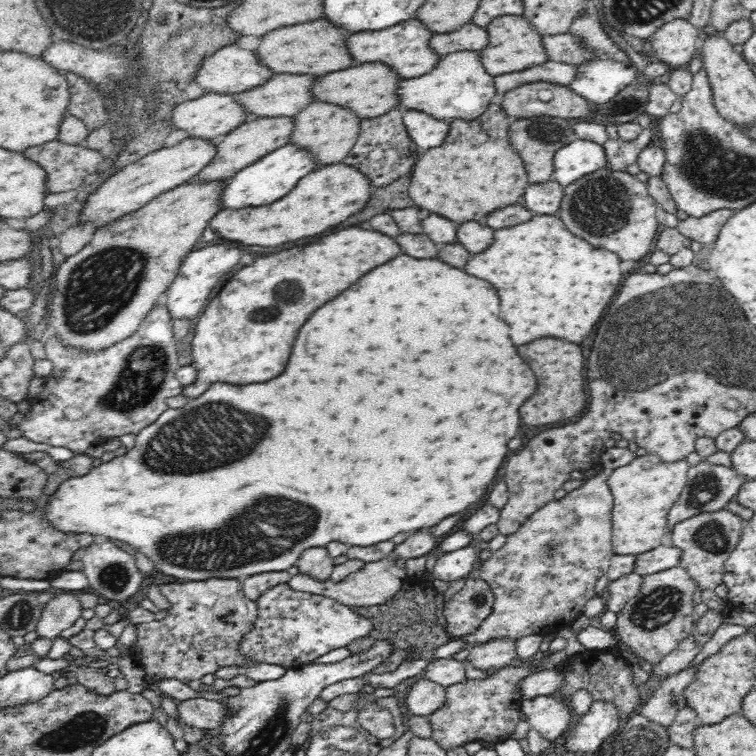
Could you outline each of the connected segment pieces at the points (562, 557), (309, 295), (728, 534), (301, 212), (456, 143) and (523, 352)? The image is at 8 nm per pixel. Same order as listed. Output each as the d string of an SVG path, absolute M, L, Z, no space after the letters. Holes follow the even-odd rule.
M602 470L564 498L546 503L507 538L504 546L482 562L478 574L491 586L495 602L490 616L471 635L460 638L463 642L473 645L492 639L517 640L528 635L555 634L570 627L583 614L584 605L595 598L594 585L606 576L615 555L611 545L613 496L608 491L608 477Z
M354 226L308 246L256 258L252 266L242 267L198 318L192 340L198 380L184 387L183 396L198 398L214 382L256 384L276 378L286 368L296 334L310 314L350 288L372 268L390 262L398 254L400 246L394 238ZM302 306L304 320L300 316Z
M722 509L713 513L694 515L675 524L670 531L672 544L680 549L679 566L688 571L690 578L700 588L702 601L709 609L722 611L727 605L716 595L716 587L724 583L725 562L740 542L744 525L738 515Z
M342 162L324 165L307 174L286 198L264 206L246 208L220 208L209 220L216 235L248 246L280 246L286 242L302 240L338 226L352 214L360 212L370 198L370 181L358 169Z
M498 100L474 120L456 118L450 121L446 140L418 157L412 168L409 198L420 209L442 214L454 222L482 220L498 208L522 203L529 185L521 156L509 141L511 120Z
M540 338L526 346L518 348L520 356L538 376L536 394L520 408L522 422L530 426L550 428L558 422L580 416L586 408L586 388L584 388L584 356L580 346L558 340L558 338Z

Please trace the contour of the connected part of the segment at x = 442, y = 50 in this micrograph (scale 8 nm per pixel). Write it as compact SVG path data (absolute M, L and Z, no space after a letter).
M472 21L449 33L434 33L430 39L430 48L438 54L446 56L461 50L472 50L479 53L486 48L488 43L488 31Z

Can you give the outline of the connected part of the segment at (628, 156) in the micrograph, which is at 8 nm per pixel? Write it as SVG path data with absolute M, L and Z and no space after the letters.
M643 129L638 138L633 141L624 142L620 138L609 138L603 147L606 151L608 162L606 169L626 172L628 166L636 164L638 155L651 143L656 137L655 129Z

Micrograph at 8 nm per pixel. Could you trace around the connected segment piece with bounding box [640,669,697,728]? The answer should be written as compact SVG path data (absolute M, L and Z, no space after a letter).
M684 669L663 679L660 687L641 706L640 715L668 728L676 713L686 705L684 689L694 682L696 672L697 669Z

